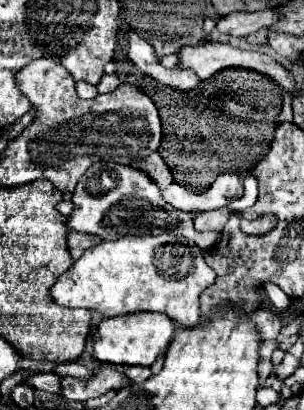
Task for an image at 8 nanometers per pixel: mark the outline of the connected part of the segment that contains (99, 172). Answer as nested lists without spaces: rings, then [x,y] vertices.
[[[97,162],[79,180],[73,190],[73,212],[69,214],[69,228],[77,232],[97,234],[103,240],[119,240],[127,234],[181,234],[191,242],[203,244],[203,234],[193,228],[193,218],[167,204],[155,180],[147,172],[123,166],[117,162]]]

